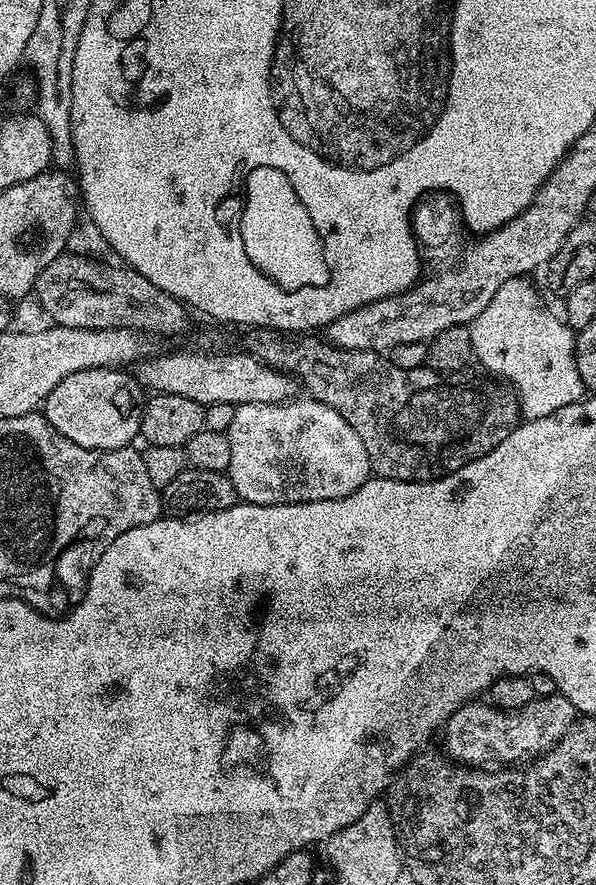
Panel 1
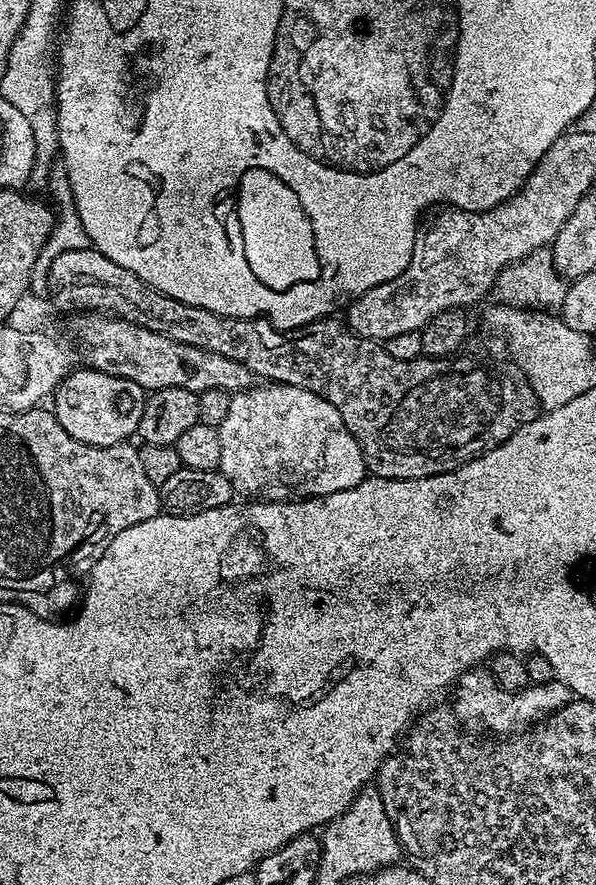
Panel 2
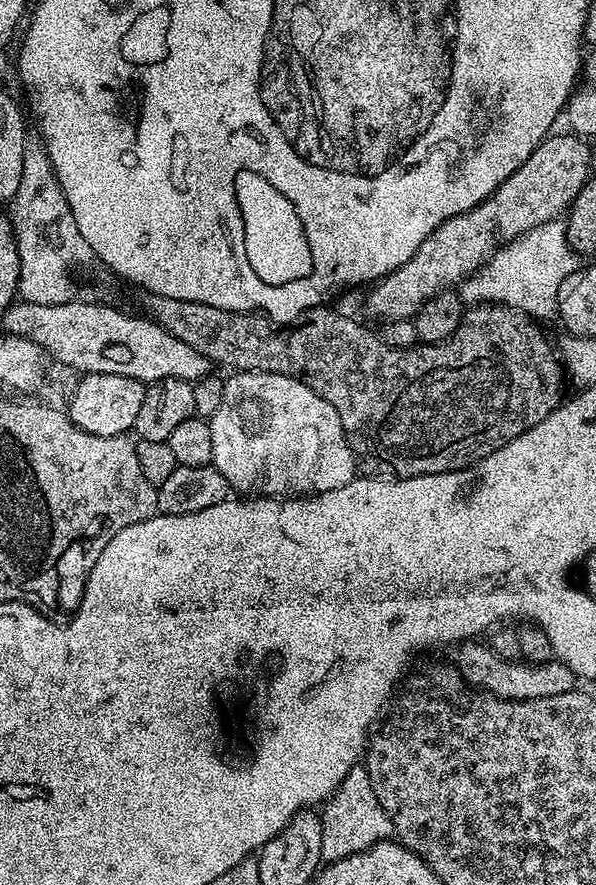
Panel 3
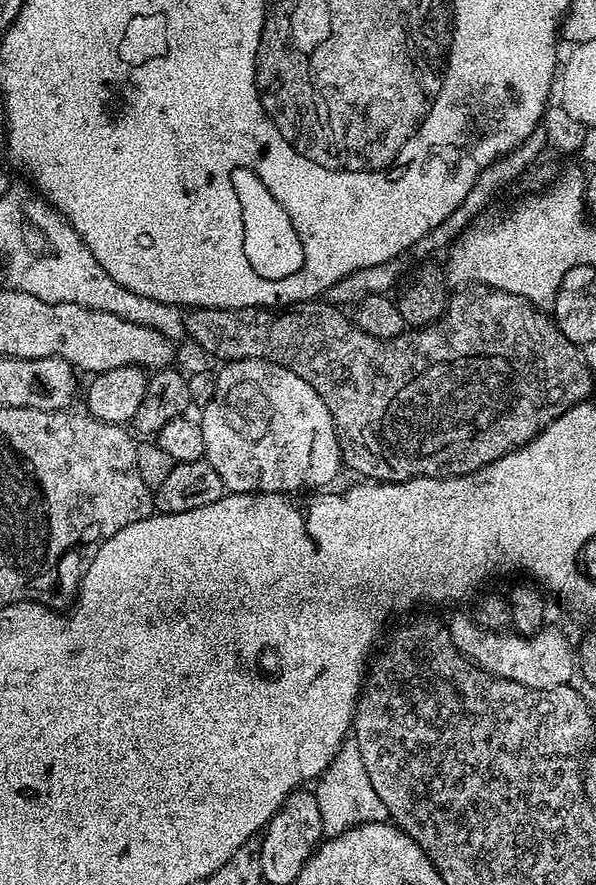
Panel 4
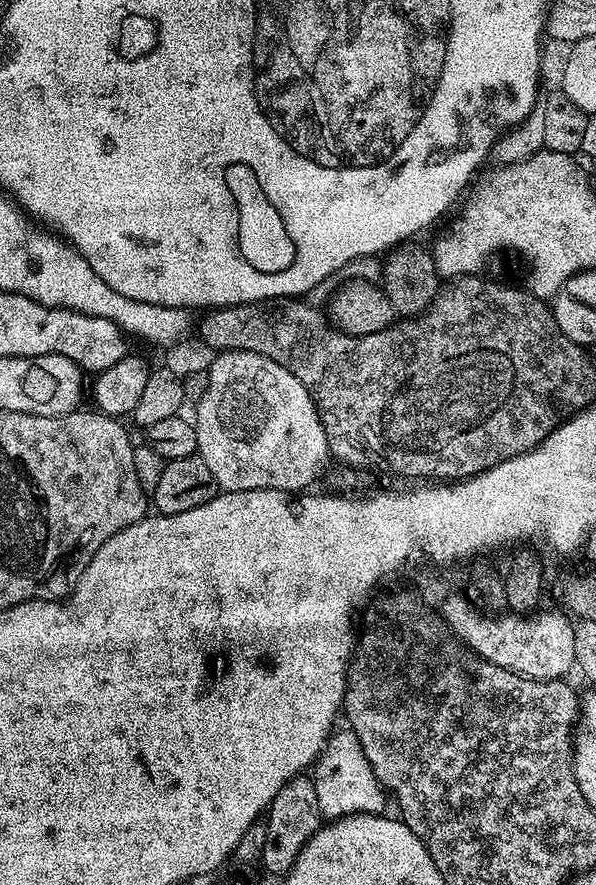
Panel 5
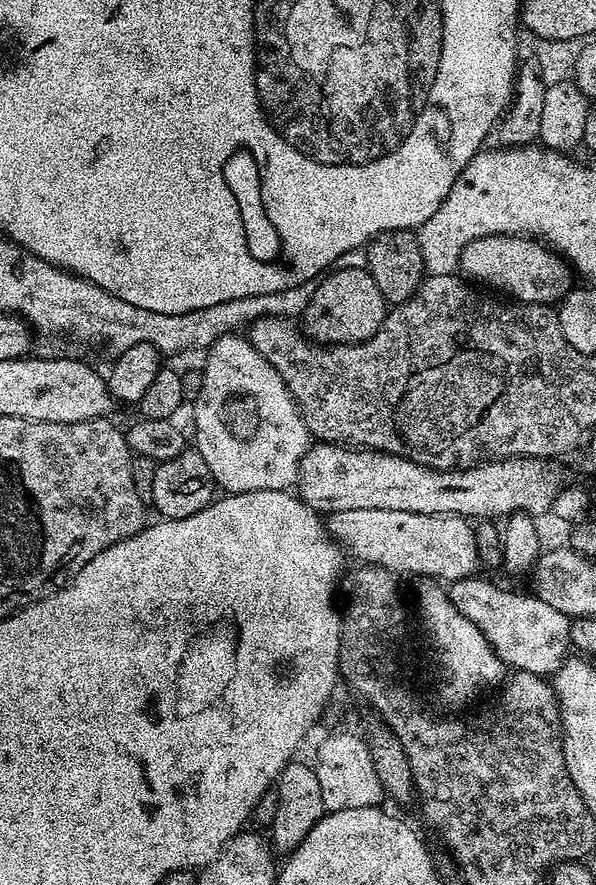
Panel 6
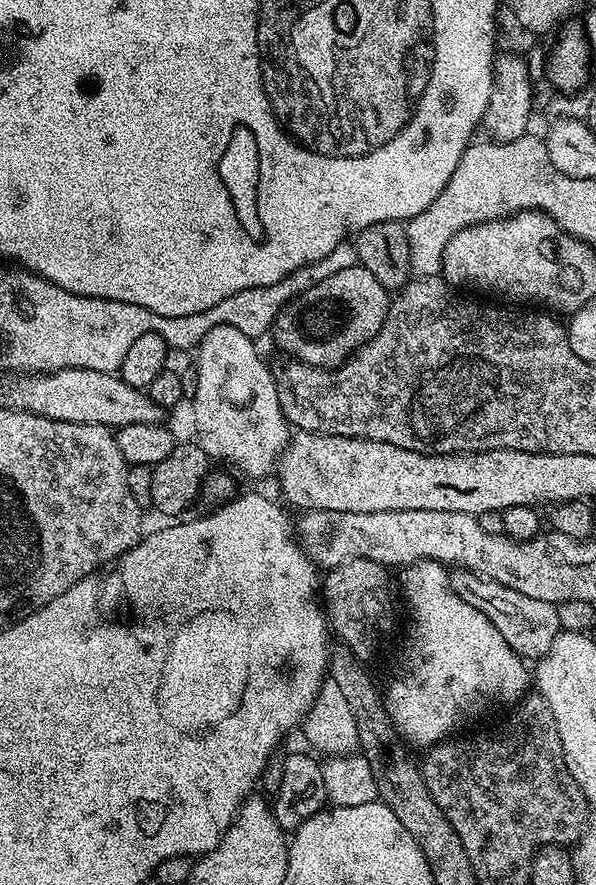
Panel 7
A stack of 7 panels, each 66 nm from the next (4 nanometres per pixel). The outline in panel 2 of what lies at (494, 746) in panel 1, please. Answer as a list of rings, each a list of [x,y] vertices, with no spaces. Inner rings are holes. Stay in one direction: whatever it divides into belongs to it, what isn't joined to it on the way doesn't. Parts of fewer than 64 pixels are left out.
[[[464,672],[460,677],[464,680],[464,688],[455,685],[456,705],[451,705],[450,711],[465,729],[486,728],[490,732],[516,734],[574,699],[572,691],[557,679],[532,682],[519,690],[505,690],[500,685],[488,688],[488,675],[468,676]]]

